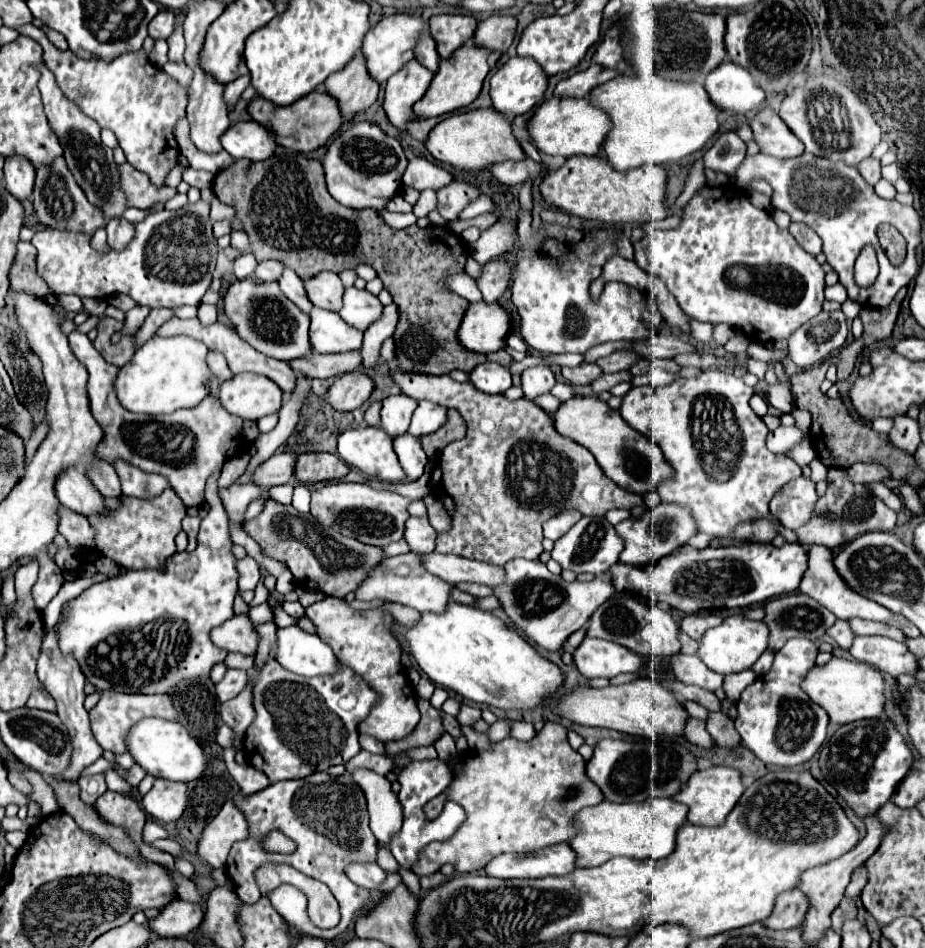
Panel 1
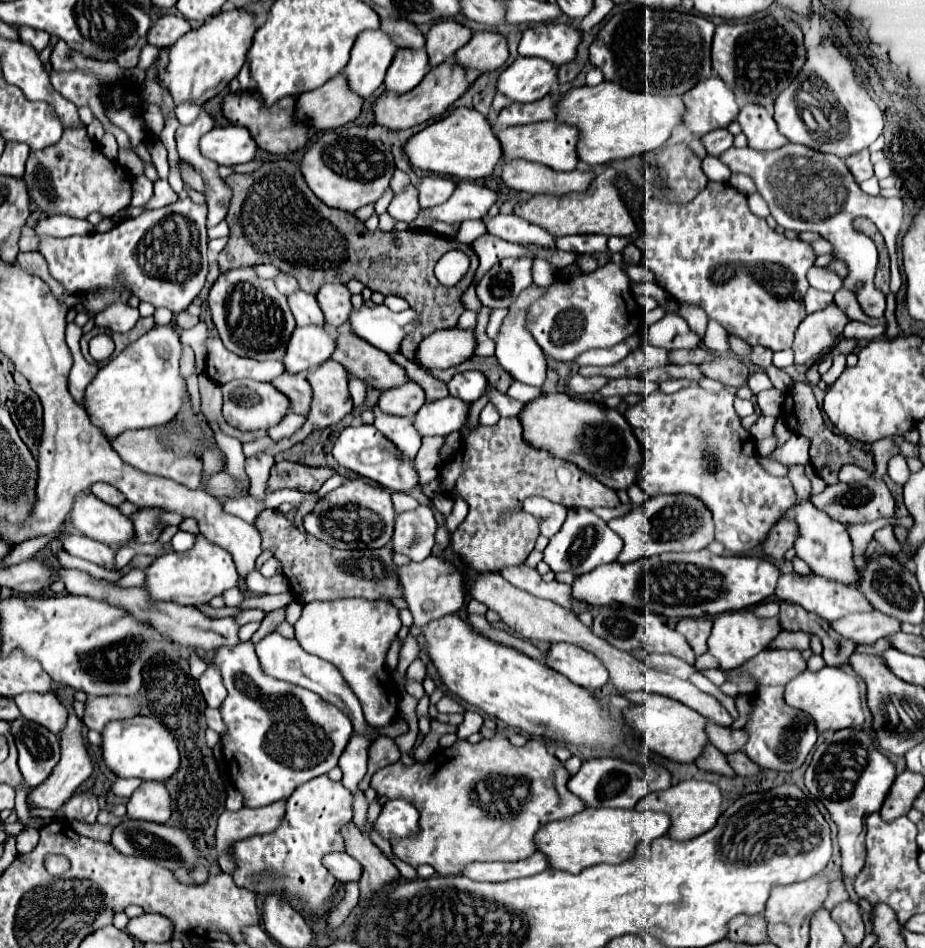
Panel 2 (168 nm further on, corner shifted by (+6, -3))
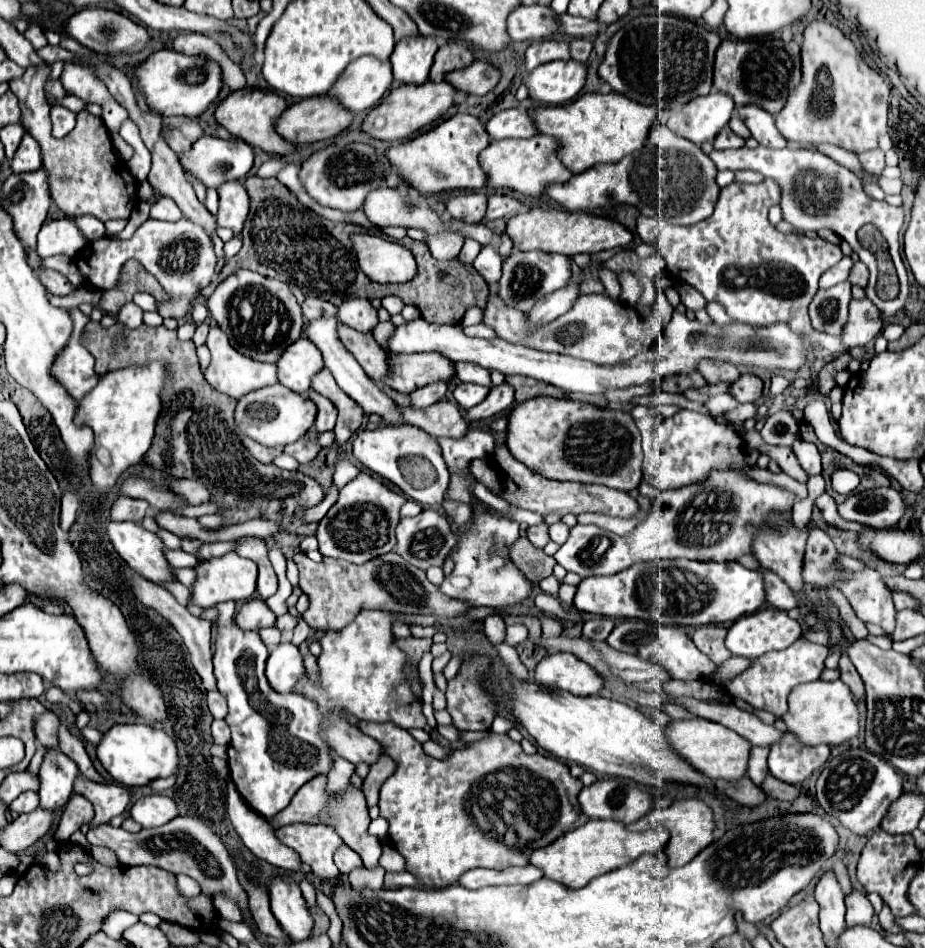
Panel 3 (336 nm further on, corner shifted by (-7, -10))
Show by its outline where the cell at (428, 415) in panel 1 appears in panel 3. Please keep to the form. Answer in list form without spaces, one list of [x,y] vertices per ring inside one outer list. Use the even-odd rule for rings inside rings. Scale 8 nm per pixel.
[[[504,382],[500,386],[494,386],[490,388],[490,394],[486,396],[484,402],[480,402],[478,406],[474,406],[470,412],[468,412],[468,418],[470,420],[484,420],[484,418],[492,418],[494,414],[506,410],[508,406],[512,406],[514,402],[514,388]]]

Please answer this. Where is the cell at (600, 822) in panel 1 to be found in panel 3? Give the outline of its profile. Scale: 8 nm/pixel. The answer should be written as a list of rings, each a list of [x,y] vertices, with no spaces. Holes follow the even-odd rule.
[[[588,820],[580,828],[562,834],[554,844],[534,850],[530,864],[544,872],[544,878],[560,882],[570,890],[584,888],[592,878],[634,862],[640,854],[658,854],[664,850],[670,834],[666,828],[654,828],[646,832],[628,832],[614,820]]]

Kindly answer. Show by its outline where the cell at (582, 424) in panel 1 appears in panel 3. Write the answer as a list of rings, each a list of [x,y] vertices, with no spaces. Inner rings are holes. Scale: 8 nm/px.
[[[538,396],[516,404],[508,414],[506,440],[504,444],[510,448],[510,454],[524,462],[536,474],[560,480],[560,482],[580,482],[580,484],[604,484],[608,488],[630,492],[638,488],[642,480],[642,448],[640,448],[640,430],[636,428],[634,418],[622,410],[596,408],[592,404],[576,402],[576,400],[558,400],[548,396]]]

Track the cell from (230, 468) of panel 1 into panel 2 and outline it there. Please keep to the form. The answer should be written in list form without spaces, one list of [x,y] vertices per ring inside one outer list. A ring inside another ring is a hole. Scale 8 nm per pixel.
[[[329,359],[329,361],[325,361],[319,369],[311,371],[311,373],[307,375],[307,381],[309,381],[311,387],[313,387],[313,401],[311,401],[311,407],[309,407],[309,413],[307,413],[307,417],[305,417],[303,427],[301,427],[297,433],[293,433],[291,437],[279,439],[273,447],[265,449],[263,453],[271,453],[271,455],[275,455],[275,453],[287,451],[287,449],[293,447],[295,443],[303,441],[311,431],[315,431],[315,429],[323,429],[323,427],[329,427],[329,425],[341,421],[347,413],[351,413],[351,409],[353,409],[353,399],[351,399],[351,393],[349,393],[349,377],[347,377],[345,367],[341,367],[339,363],[335,363],[335,361]]]

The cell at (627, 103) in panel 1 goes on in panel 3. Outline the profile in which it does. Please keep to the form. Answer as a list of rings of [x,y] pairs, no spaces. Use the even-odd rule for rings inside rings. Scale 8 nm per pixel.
[[[618,92],[584,94],[562,106],[540,106],[530,110],[534,126],[538,126],[538,134],[546,134],[558,140],[558,158],[572,174],[580,174],[594,164],[618,162],[626,154],[640,150],[658,114],[660,112],[656,108],[642,106]]]

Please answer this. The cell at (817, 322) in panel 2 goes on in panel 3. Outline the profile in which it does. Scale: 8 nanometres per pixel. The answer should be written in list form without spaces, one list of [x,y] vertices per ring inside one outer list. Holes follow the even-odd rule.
[[[852,300],[850,302],[850,318],[842,340],[848,348],[864,346],[874,340],[882,330],[882,316],[880,310],[868,300]]]

